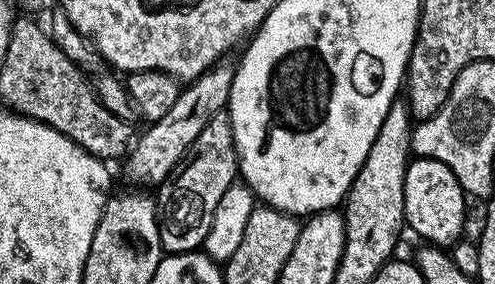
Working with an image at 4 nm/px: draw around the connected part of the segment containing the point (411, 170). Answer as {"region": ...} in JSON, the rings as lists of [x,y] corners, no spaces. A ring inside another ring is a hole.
{"region":[[[412,157],[407,164],[405,172],[405,208],[403,216],[408,227],[411,226],[423,237],[422,241],[427,244],[434,244],[444,248],[450,248],[464,237],[463,225],[467,222],[468,195],[464,194],[457,176],[441,160],[436,158]]]}

